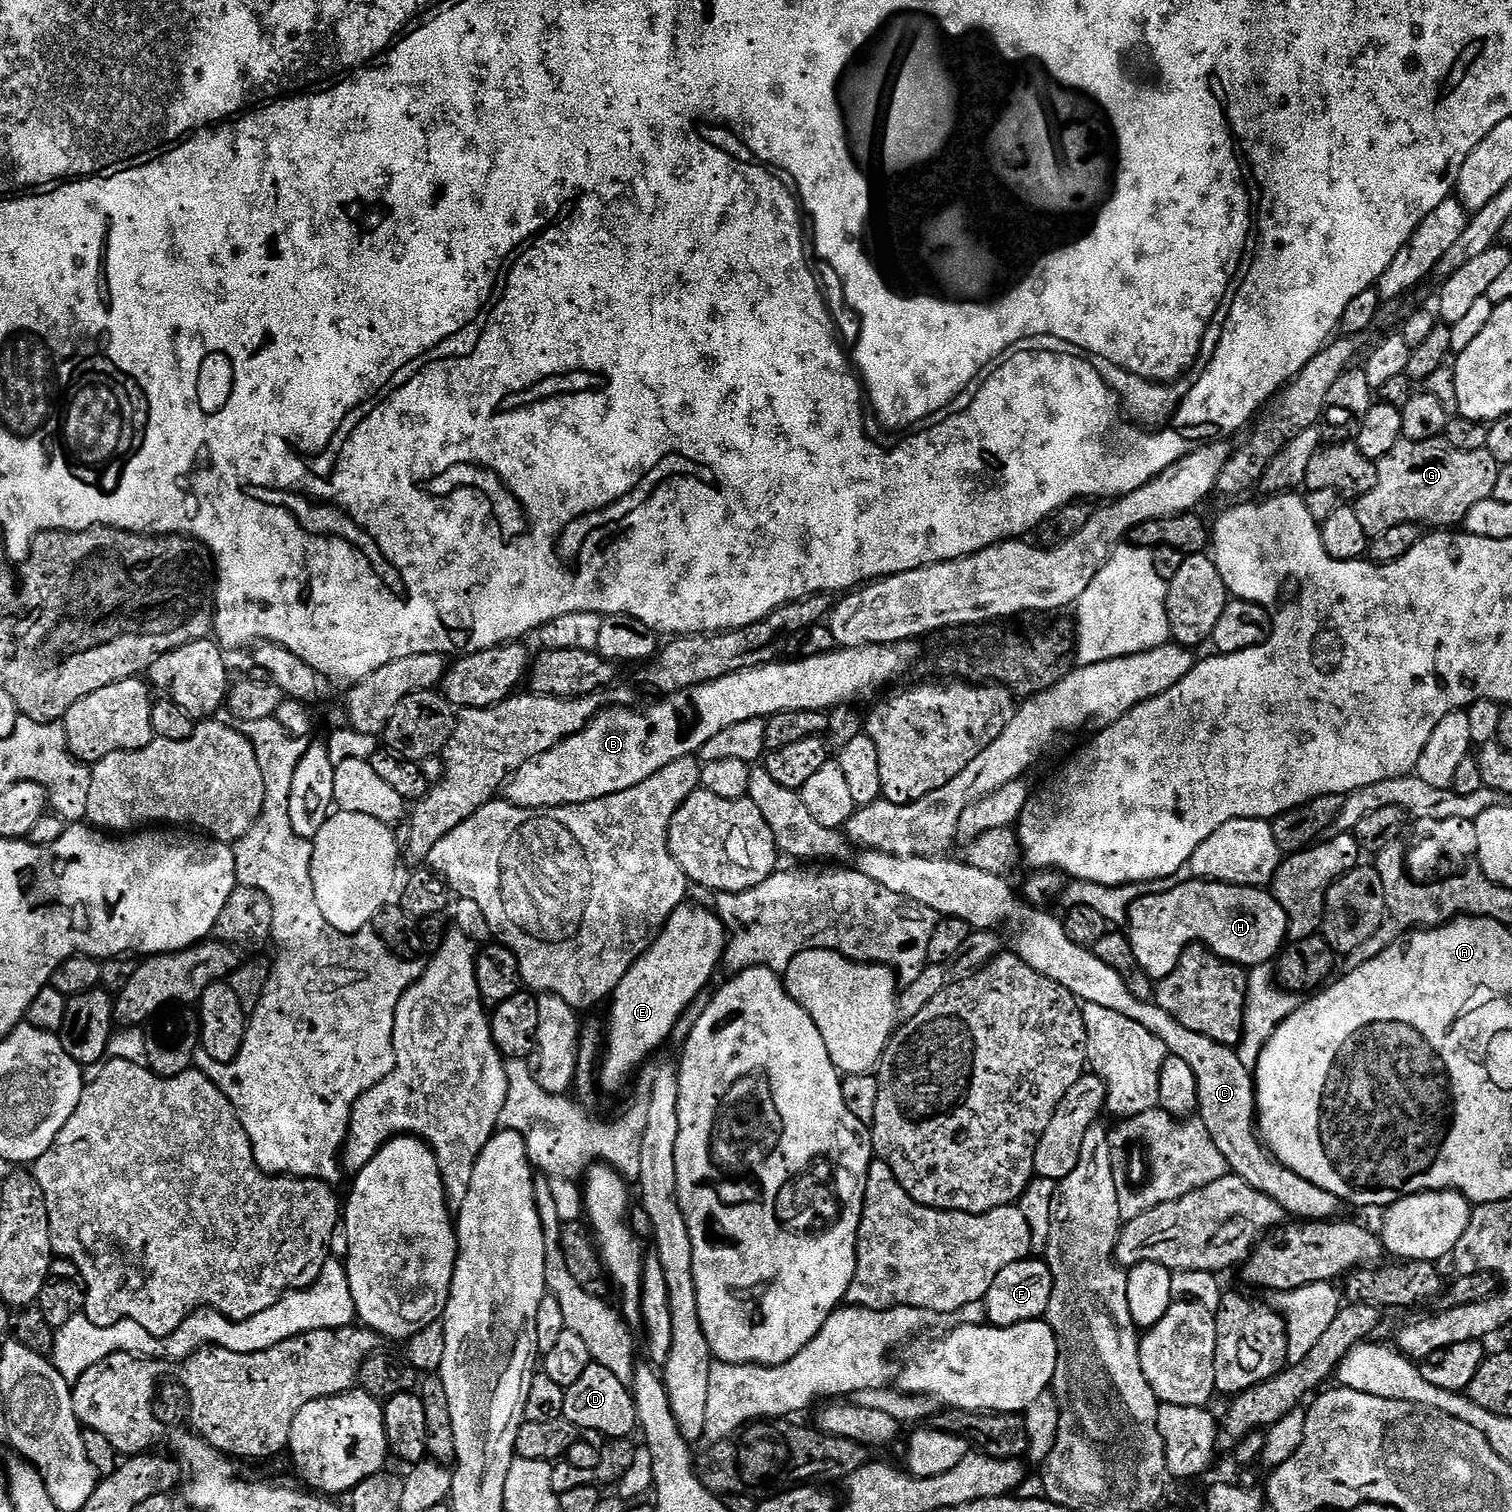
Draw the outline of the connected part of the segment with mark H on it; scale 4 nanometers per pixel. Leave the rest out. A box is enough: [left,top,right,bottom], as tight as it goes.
[1126,878,1289,982]

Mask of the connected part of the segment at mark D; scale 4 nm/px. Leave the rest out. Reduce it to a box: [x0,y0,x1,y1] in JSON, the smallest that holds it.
[563,1363,637,1440]

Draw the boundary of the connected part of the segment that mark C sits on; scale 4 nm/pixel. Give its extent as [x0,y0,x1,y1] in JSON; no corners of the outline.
[854,850,1342,1222]

